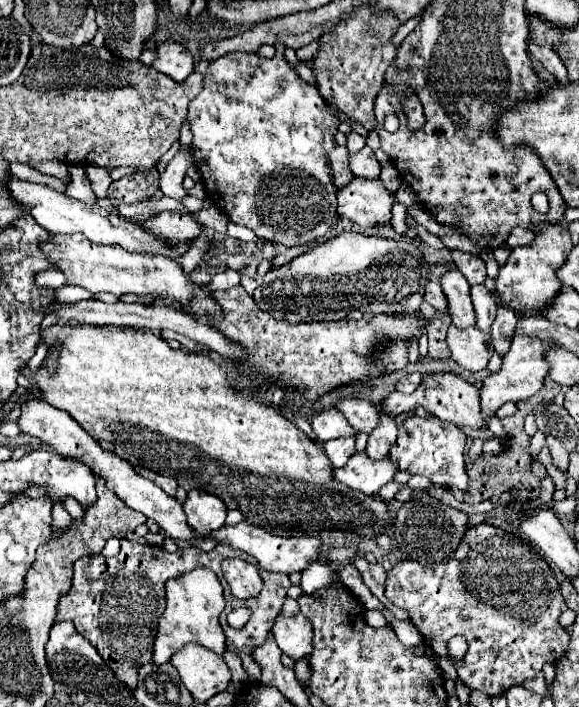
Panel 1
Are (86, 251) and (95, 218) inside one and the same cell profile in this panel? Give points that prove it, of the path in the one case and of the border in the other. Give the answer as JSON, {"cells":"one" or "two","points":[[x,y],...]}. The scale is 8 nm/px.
{"cells":"two","points":[[52,235],[82,233],[93,243],[115,244],[124,247],[130,252],[167,257]]}

